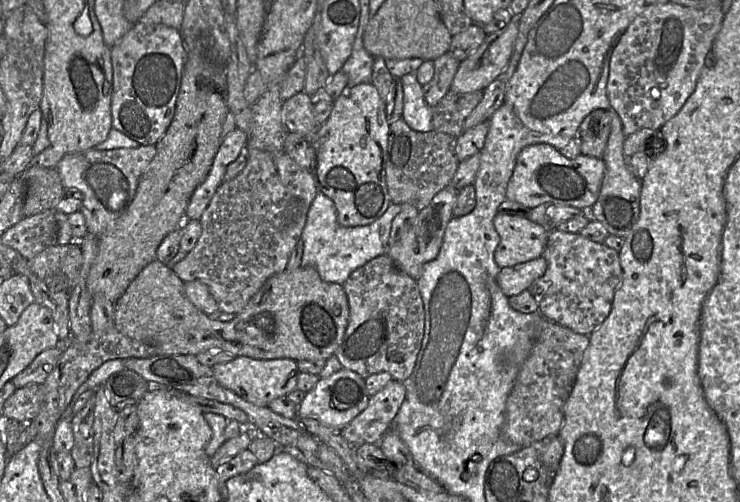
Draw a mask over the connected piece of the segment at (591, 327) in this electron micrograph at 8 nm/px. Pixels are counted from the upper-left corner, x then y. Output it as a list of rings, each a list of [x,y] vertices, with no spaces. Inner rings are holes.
[[[552,230],[549,231],[542,257],[547,261],[547,269],[528,289],[538,304],[539,312],[558,325],[589,336],[609,315],[615,292],[621,284],[623,272],[619,253],[603,243],[589,241],[578,233]]]

